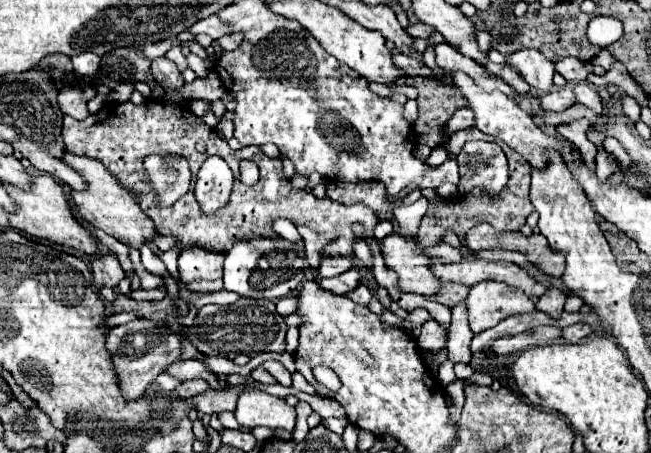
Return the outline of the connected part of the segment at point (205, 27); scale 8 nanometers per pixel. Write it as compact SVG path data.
M209 16L209 18L205 18L205 20L199 20L195 26L191 26L189 28L189 34L195 38L195 36L199 36L199 34L207 34L207 36L211 36L213 40L217 40L217 38L221 38L221 36L225 36L225 34L231 34L231 28L227 26L227 24L223 24L217 16Z

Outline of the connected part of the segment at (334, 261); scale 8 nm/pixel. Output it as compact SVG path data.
M323 258L319 264L319 274L323 278L331 278L337 274L343 274L347 270L353 268L353 260L351 258Z

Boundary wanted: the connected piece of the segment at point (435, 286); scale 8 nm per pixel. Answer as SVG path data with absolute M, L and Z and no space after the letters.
M399 234L377 240L385 266L399 274L399 290L415 294L439 292L441 280L429 270L429 258Z

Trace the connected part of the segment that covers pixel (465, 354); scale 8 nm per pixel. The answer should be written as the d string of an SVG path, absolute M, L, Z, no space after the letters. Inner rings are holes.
M465 300L455 304L451 310L453 310L453 320L451 320L449 342L447 342L449 360L451 362L465 362L465 364L469 364L469 360L471 360L469 344L471 344L473 334L471 334L469 322L467 322L467 304L465 304Z

